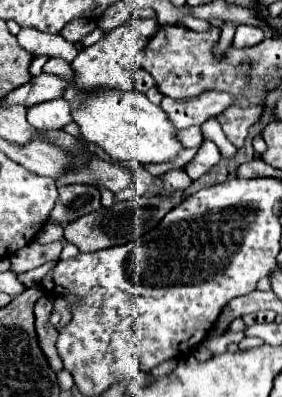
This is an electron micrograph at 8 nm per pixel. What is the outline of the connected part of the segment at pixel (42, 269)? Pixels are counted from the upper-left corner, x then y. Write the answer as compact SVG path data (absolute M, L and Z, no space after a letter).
M58 260L47 262L47 264L43 264L43 266L39 266L39 268L35 268L35 270L31 270L31 272L23 272L23 274L19 274L17 278L19 278L19 282L21 284L25 284L25 286L35 286L35 284L39 284L41 282L41 278L58 263Z

